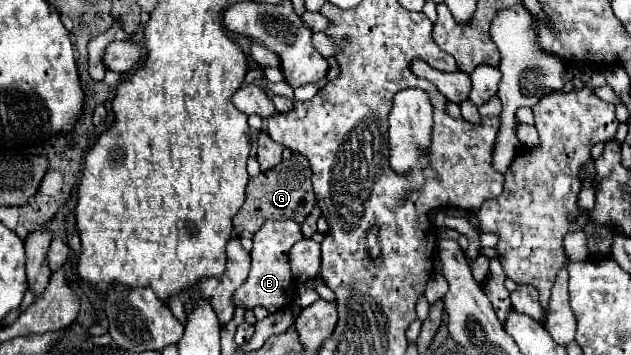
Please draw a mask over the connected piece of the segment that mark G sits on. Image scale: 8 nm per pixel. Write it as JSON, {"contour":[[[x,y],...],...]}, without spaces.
{"contour":[[[294,153],[288,161],[282,161],[272,171],[260,173],[258,177],[248,181],[246,201],[244,201],[242,209],[232,219],[234,233],[238,237],[252,239],[252,235],[266,221],[292,219],[298,225],[302,225],[304,219],[308,217],[308,213],[312,211],[312,207],[316,207],[316,197],[314,197],[314,191],[312,191],[312,169],[310,169],[310,163],[308,163],[308,159],[304,155]]]}

